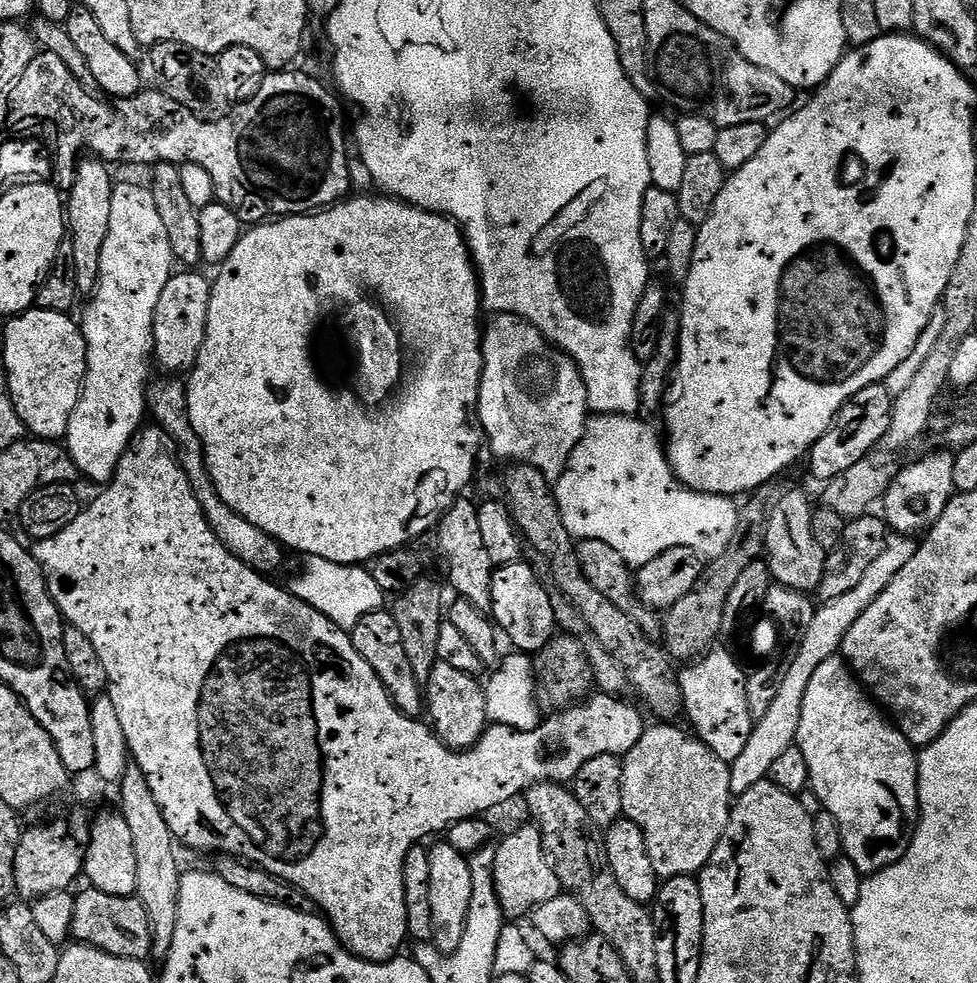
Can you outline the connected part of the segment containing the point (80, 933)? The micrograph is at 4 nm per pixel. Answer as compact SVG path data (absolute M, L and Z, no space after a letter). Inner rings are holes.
M88 886L84 893L76 896L74 906L74 922L72 923L71 939L92 948L101 948L106 954L114 954L118 958L147 961L152 955L152 927L146 914L146 906L135 896L115 896L102 890Z

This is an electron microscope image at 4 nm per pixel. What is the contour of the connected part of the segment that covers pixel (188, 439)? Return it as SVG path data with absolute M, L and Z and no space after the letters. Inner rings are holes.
M164 378L168 380L153 379L146 389L148 398L148 408L153 421L158 422L163 428L165 437L169 441L176 443L174 455L176 461L180 463L180 469L186 474L194 494L204 511L204 517L208 520L208 525L212 527L212 532L222 542L222 546L231 556L237 556L249 568L261 574L273 574L284 564L286 549L279 540L270 534L266 534L254 522L250 522L240 512L236 512L218 494L216 484L212 480L212 475L208 472L208 460L204 456L204 447L190 422L190 410L188 409L188 390L183 379Z

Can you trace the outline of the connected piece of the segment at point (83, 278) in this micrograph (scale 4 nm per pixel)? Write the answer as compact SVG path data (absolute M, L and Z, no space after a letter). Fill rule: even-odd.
M99 158L81 159L70 181L72 193L66 196L66 236L74 242L74 274L78 278L78 290L82 294L95 293L96 284L100 281L100 263L102 262L102 242L106 242L106 230L110 230L110 198L114 179L108 171L109 165Z

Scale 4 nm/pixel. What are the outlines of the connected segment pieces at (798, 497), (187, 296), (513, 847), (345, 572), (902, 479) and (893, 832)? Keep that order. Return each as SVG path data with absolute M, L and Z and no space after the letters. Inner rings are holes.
M790 490L769 511L767 534L764 537L765 557L771 579L777 585L805 592L817 591L827 560L827 549L813 531L812 506L802 490Z
M180 270L166 282L166 290L162 290L162 298L158 298L158 310L154 314L154 345L155 363L165 368L165 373L176 374L179 368L191 369L198 354L202 350L202 342L206 334L208 307L212 297L212 284L196 270Z
M527 823L514 829L496 848L494 882L500 905L508 918L527 917L539 904L550 902L550 898L558 898L562 894L558 874L554 874L552 863L544 852L544 835L535 823Z
M311 557L308 565L292 580L290 591L293 596L306 602L314 610L318 610L330 622L340 628L350 630L358 626L358 622L366 614L377 611L381 607L382 593L378 582L370 578L367 567L354 564L335 564L326 558Z
M932 452L895 473L892 485L882 497L882 516L893 533L924 534L936 525L938 518L942 518L942 510L946 510L956 492L955 460L952 452Z
M843 655L831 656L818 666L810 678L802 702L795 745L802 750L810 769L809 787L820 800L820 806L838 820L844 843L843 855L848 856L862 877L894 866L906 854L919 820L919 788L917 770L919 757L895 723L875 704L868 704L863 685L856 679Z

